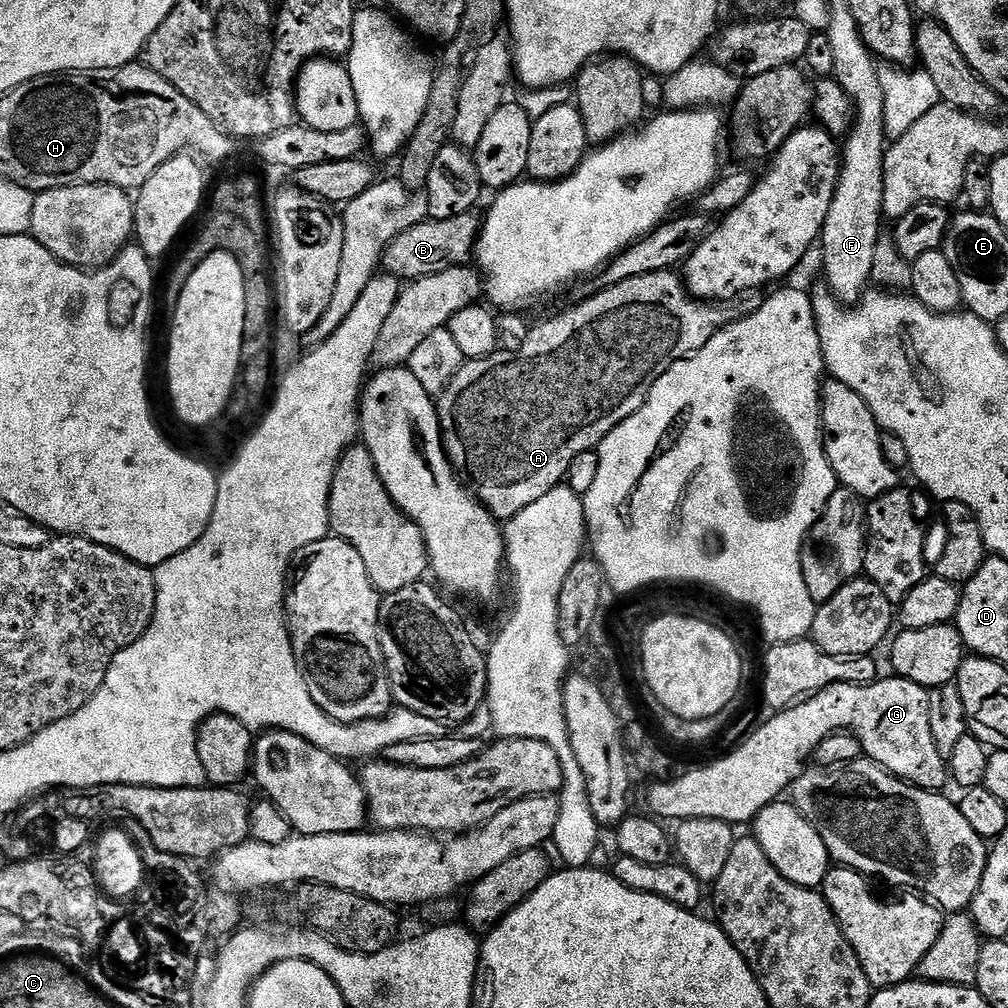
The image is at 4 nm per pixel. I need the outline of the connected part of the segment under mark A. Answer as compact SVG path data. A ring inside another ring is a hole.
M675 271L655 272L654 274L638 274L638 278L626 278L626 282L618 282L609 288L596 290L589 300L581 302L577 308L568 308L561 316L552 316L545 324L540 324L537 328L532 328L524 336L524 341L517 346L513 352L503 352L497 350L490 356L483 356L477 360L465 359L464 364L454 374L452 380L445 386L445 390L438 397L436 413L440 415L440 432L444 435L444 450L448 454L448 459L452 461L452 467L470 485L471 491L477 500L496 517L497 521L507 522L513 516L517 516L526 506L531 506L538 502L550 490L561 487L564 475L572 468L572 463L579 456L584 456L588 451L599 449L600 443L626 418L630 418L646 402L654 382L670 370L677 360L687 360L710 338L714 338L716 332L721 332L726 326L735 324L744 316L754 314L766 299L763 291L743 292L732 300L714 300L709 303L706 300L698 300L688 291L687 284Z

